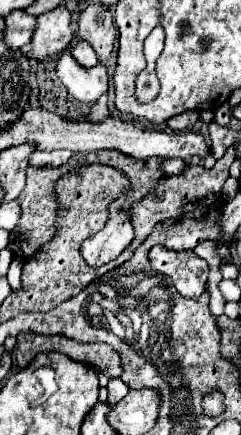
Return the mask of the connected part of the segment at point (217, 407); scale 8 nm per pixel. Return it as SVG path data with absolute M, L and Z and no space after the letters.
M213 392L203 398L203 408L207 416L219 416L223 412L223 394Z

